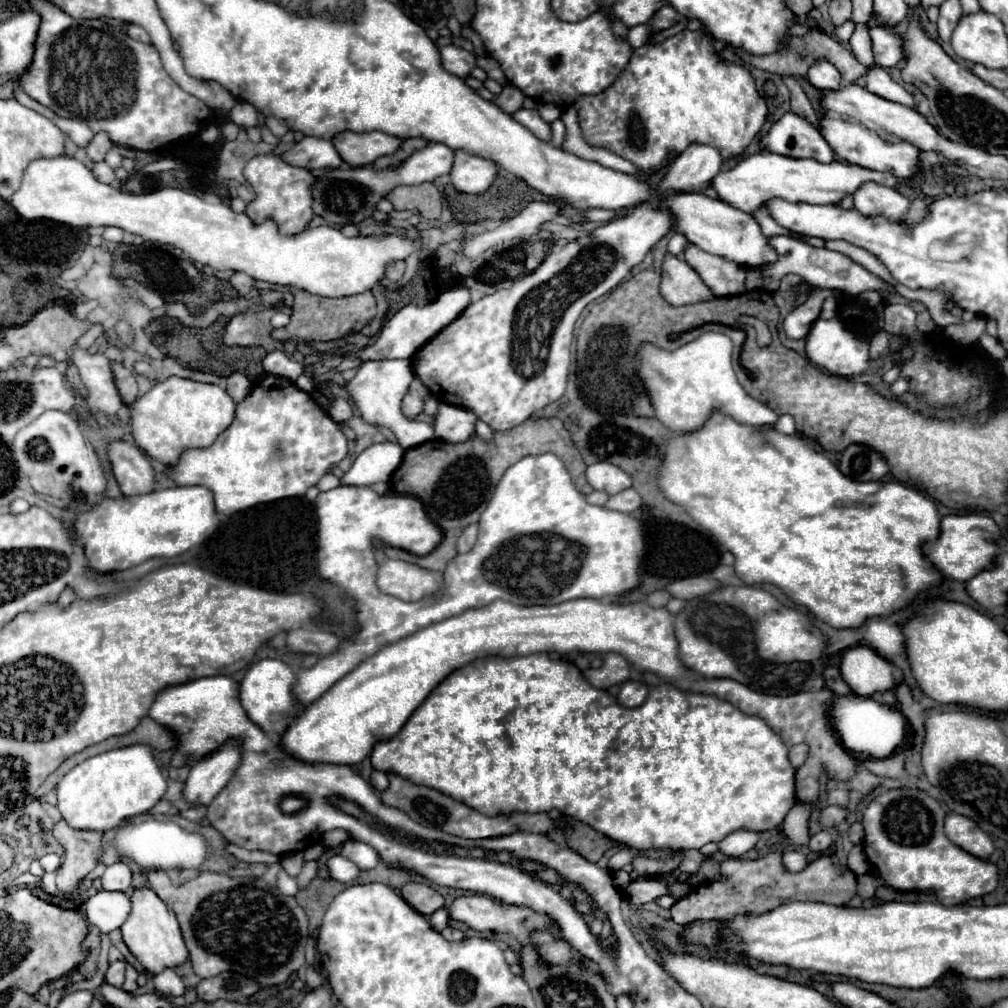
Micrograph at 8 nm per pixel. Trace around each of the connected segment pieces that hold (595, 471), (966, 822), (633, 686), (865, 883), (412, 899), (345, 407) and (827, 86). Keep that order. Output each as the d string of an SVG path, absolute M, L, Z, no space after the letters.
M596 462L586 468L586 480L594 490L602 490L606 494L618 494L632 486L632 480L624 470L612 466L610 462Z
M950 814L950 816L946 816L944 830L952 844L960 846L962 850L966 850L968 854L972 854L980 860L988 860L990 854L994 852L994 844L990 840L990 836L984 834L976 826L976 822L972 822L970 818L964 818L960 814Z
M628 680L620 686L616 700L620 706L640 706L640 702L644 702L644 694L648 694L648 686L644 682Z
M872 874L858 876L856 882L858 882L858 896L860 896L862 900L868 900L868 898L874 896L874 892L876 892L876 884L878 884L878 882L876 882L876 878L874 878Z
M410 882L400 890L402 898L420 914L430 916L434 910L444 906L444 898L426 882Z
M326 396L326 398L330 400L328 414L334 422L340 424L340 422L348 422L352 418L352 404L346 398L330 398L330 396Z
M816 60L810 70L808 70L808 80L818 88L818 90L836 90L840 88L840 72L836 66L832 66L828 60Z

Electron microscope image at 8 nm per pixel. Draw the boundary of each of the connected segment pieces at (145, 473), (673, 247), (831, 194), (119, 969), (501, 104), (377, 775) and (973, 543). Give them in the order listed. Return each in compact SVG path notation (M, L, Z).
M112 440L108 442L106 452L114 480L122 494L132 496L146 494L148 490L152 490L154 470L138 446L126 440Z
M674 232L672 236L670 236L670 242L668 242L668 252L670 254L680 254L684 248L688 246L688 240L682 236L682 234L678 234L678 232Z
M758 152L738 160L734 168L718 172L710 182L710 188L716 190L722 202L750 214L762 208L764 198L788 198L788 202L820 202L820 204L836 202L838 204L842 196L852 194L856 186L860 186L860 182L868 182L868 180L880 182L882 186L888 188L898 186L896 178L888 172L876 172L876 170L868 170L852 164L840 164L840 162L822 164L816 160L796 160L772 152Z
M118 960L118 962L112 962L112 964L108 966L108 970L106 970L106 982L112 984L112 986L116 986L116 988L122 988L124 968L126 968L126 964L120 962L120 960Z
M508 84L508 86L504 86L504 90L500 94L494 96L492 102L506 114L514 114L518 108L522 108L522 100L524 100L524 94L520 94L520 90L516 90L512 84Z
M374 770L374 772L370 774L370 784L372 784L372 788L376 788L378 792L384 792L384 790L388 788L388 778L386 778L384 772Z
M950 514L940 520L940 534L934 542L922 544L924 558L946 578L966 582L968 578L976 576L984 566L992 566L992 558L1000 552L1000 546L994 544L1002 538L1002 530L994 524L992 518L984 514Z

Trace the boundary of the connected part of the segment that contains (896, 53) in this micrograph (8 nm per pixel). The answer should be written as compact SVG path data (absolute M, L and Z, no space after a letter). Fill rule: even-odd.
M872 26L870 28L870 40L872 40L874 60L876 60L878 66L892 68L904 58L902 40L894 32L890 32L888 28Z

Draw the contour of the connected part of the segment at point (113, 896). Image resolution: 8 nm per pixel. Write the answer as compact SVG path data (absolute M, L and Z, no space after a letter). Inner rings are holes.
M100 890L94 896L88 896L82 904L86 920L100 928L100 932L112 932L122 926L128 918L130 902L124 892L106 892Z

